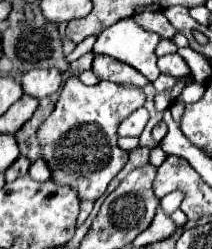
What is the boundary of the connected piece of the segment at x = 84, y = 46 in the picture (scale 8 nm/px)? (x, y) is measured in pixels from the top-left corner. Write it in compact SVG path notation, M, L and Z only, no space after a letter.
M88 37L88 39L84 39L84 41L80 41L78 45L76 45L76 49L66 57L70 63L72 61L76 61L78 57L82 57L84 53L88 53L88 51L92 51L92 45L94 45L94 41L96 41L96 37Z

